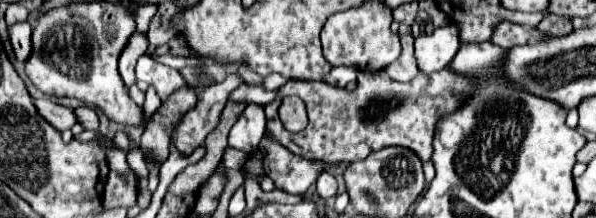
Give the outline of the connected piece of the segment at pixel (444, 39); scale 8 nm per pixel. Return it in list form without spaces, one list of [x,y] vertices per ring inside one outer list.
[[[455,24],[435,28],[431,34],[421,34],[415,38],[415,58],[425,74],[433,74],[445,68],[451,58],[455,58],[457,50],[459,38]]]

